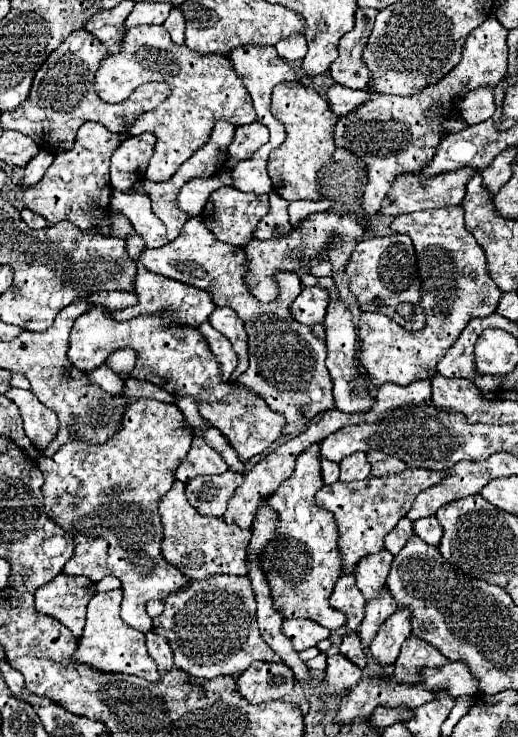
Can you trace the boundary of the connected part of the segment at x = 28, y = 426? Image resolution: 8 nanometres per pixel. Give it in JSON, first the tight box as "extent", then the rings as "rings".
{"extent":[5,388,59,448],"rings":[[[9,388],[5,392],[5,396],[19,406],[21,416],[23,416],[23,424],[25,424],[25,434],[31,438],[33,446],[35,448],[47,446],[59,430],[57,414],[53,410],[41,406],[37,396],[31,394],[31,390]]]}

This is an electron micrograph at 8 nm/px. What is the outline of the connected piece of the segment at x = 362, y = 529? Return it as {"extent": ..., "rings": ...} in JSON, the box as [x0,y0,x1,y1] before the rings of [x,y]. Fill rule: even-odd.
{"extent":[317,468,449,572],"rings":[[[407,468],[401,474],[387,476],[367,476],[359,482],[335,482],[333,486],[323,486],[317,492],[317,504],[329,508],[335,514],[339,526],[339,546],[343,552],[343,570],[351,572],[359,558],[379,552],[383,548],[385,536],[395,528],[395,524],[407,516],[415,498],[437,482],[443,482],[449,472],[435,472],[427,468]]]}

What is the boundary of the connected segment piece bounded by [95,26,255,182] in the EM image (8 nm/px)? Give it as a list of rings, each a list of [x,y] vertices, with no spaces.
[[[137,26],[125,30],[121,50],[101,60],[95,76],[95,90],[107,102],[121,102],[137,86],[151,80],[167,82],[171,86],[171,96],[167,102],[161,102],[159,108],[141,114],[128,132],[131,136],[141,132],[153,132],[157,136],[153,156],[145,172],[145,178],[151,182],[169,180],[177,172],[177,166],[181,166],[181,162],[209,140],[215,122],[225,120],[239,126],[255,120],[253,102],[237,74],[233,74],[229,58],[219,54],[197,56],[187,46],[173,44],[163,26]]]

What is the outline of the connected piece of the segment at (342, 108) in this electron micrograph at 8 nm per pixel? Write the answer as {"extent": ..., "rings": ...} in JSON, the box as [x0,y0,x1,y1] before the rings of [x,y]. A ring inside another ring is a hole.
{"extent":[325,84,367,116],"rings":[[[333,84],[333,86],[327,88],[325,98],[327,98],[329,108],[333,110],[333,114],[345,116],[355,106],[359,106],[361,102],[365,102],[367,90],[353,90],[353,88],[347,88],[347,86],[341,86],[341,84]]]}

